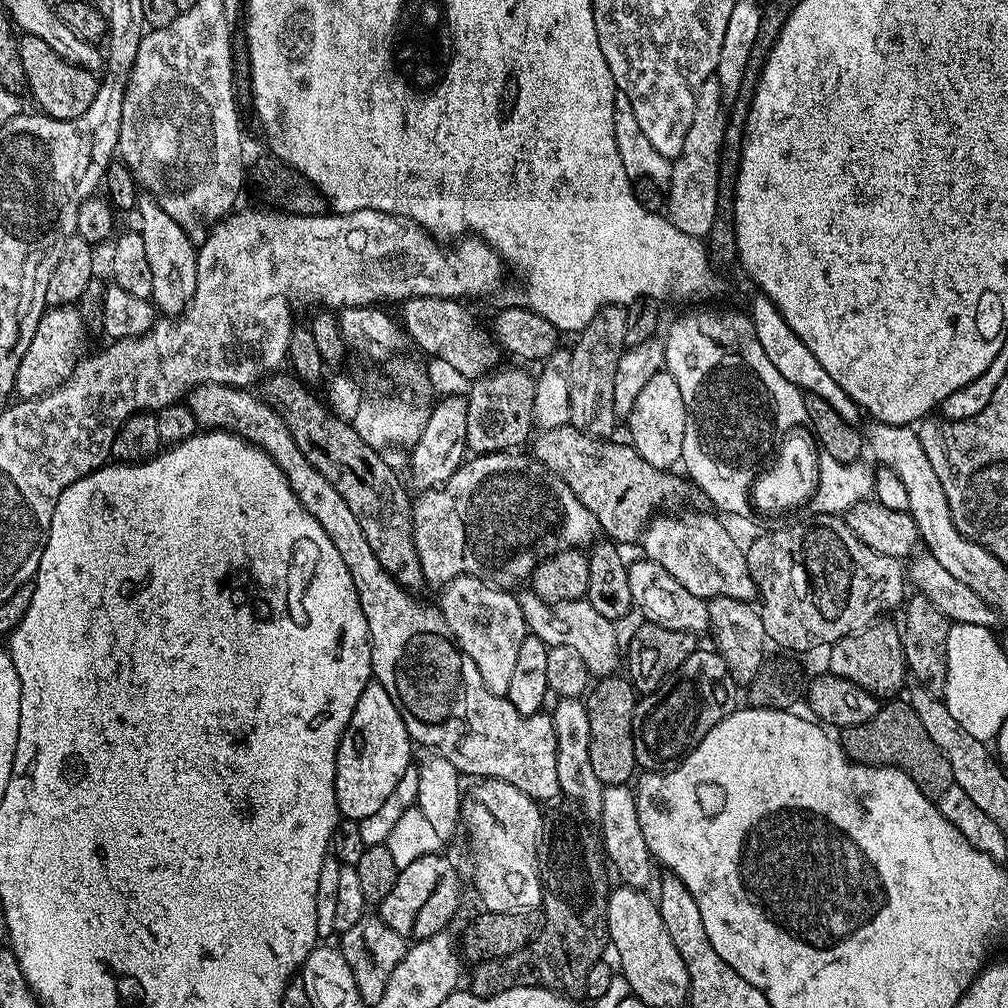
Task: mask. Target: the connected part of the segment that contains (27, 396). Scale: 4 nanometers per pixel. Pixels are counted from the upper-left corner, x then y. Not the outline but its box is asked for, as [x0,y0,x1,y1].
[15,303,86,400]

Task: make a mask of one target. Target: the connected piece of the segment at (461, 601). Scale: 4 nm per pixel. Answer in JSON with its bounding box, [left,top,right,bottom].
[438,576,526,696]

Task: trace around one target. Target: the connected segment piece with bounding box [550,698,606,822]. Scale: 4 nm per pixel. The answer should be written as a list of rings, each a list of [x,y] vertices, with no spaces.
[[[560,698],[557,704],[550,709],[550,715],[554,722],[556,741],[558,742],[558,786],[561,793],[572,800],[577,800],[578,811],[589,822],[599,821],[602,814],[602,794],[605,785],[598,782],[594,770],[590,766],[590,718],[588,717],[588,705],[580,698]]]

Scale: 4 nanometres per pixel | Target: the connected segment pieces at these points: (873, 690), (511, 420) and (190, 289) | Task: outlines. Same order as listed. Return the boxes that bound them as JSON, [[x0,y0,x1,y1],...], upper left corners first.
[[826,622,906,698],[466,366,536,454],[138,199,198,318]]

